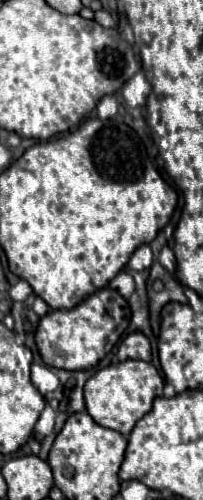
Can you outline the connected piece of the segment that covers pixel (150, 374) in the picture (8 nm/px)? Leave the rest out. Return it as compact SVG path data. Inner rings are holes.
M127 359L123 363L109 365L97 371L93 377L89 377L89 381L83 387L85 407L87 413L95 419L95 423L115 429L127 437L135 423L151 411L153 399L163 395L163 385L163 377L151 363L141 359Z

